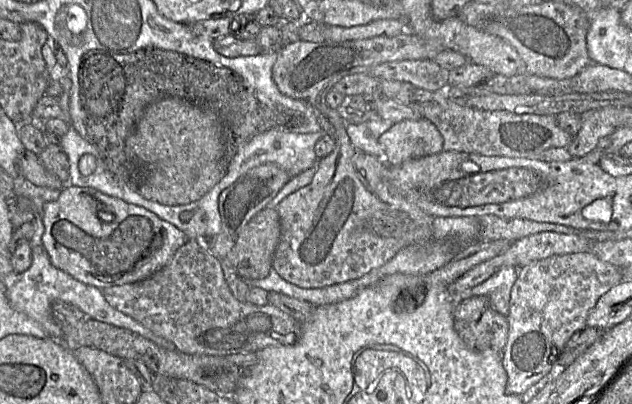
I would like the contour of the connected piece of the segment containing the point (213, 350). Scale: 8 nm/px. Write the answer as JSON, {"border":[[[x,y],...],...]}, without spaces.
{"border":[[[188,239],[169,263],[152,276],[134,283],[102,290],[106,301],[116,310],[132,317],[155,335],[172,342],[176,350],[191,355],[224,357],[257,352],[269,346],[293,345],[300,336],[301,322],[276,306],[257,306],[238,301],[230,291],[224,275],[224,261],[215,257],[202,239]]]}

